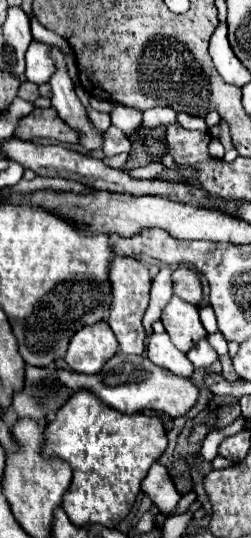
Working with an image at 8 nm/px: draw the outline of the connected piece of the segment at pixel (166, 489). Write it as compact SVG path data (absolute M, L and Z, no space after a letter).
M154 464L148 472L148 476L142 480L142 492L160 508L160 512L172 512L174 506L180 500L180 494L176 492L170 474L166 466Z

